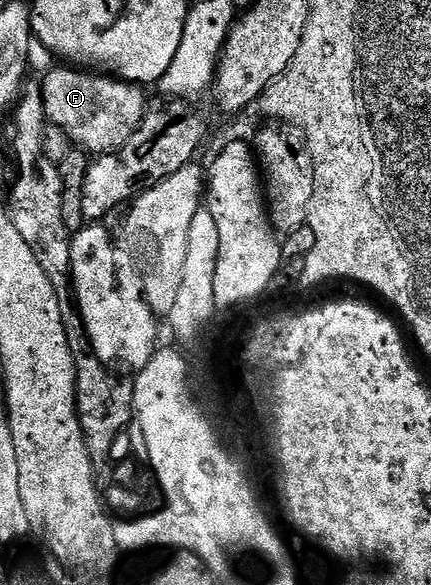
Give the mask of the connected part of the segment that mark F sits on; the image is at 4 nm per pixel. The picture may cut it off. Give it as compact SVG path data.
M71 65L52 67L42 76L41 86L48 124L65 129L72 144L91 157L119 151L137 133L149 110L142 86Z

